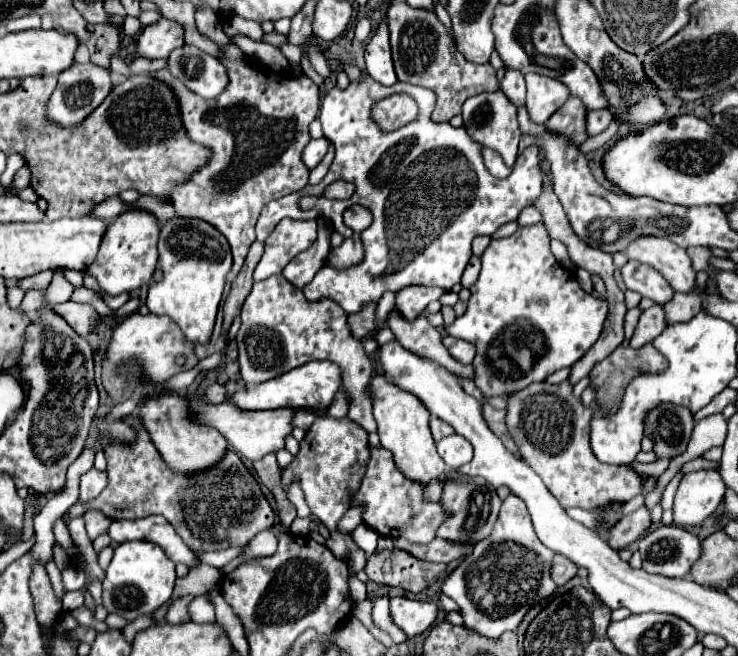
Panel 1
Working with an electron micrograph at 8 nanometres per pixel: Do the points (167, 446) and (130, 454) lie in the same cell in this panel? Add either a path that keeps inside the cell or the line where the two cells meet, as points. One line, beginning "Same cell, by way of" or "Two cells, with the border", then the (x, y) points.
Two cells, with the border (139, 417), (143, 426), (148, 430), (150, 439), (154, 442), (158, 453), (162, 456), (163, 462), (175, 474), (181, 476), (195, 475)

